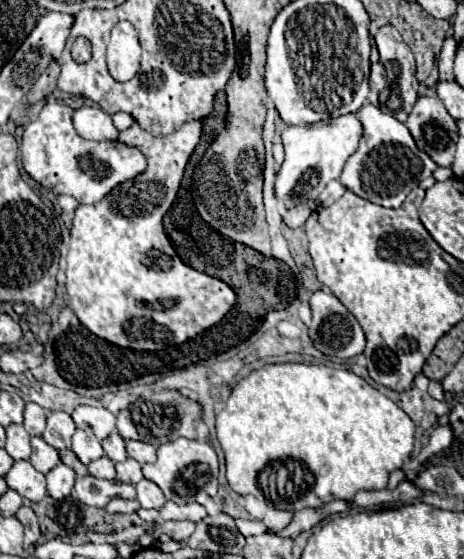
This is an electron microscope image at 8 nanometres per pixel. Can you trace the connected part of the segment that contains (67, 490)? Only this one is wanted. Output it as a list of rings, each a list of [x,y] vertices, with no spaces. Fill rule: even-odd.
[[[58,463],[54,469],[46,473],[46,483],[48,483],[48,495],[54,499],[64,499],[72,493],[76,481],[76,473],[66,467],[64,463]]]

